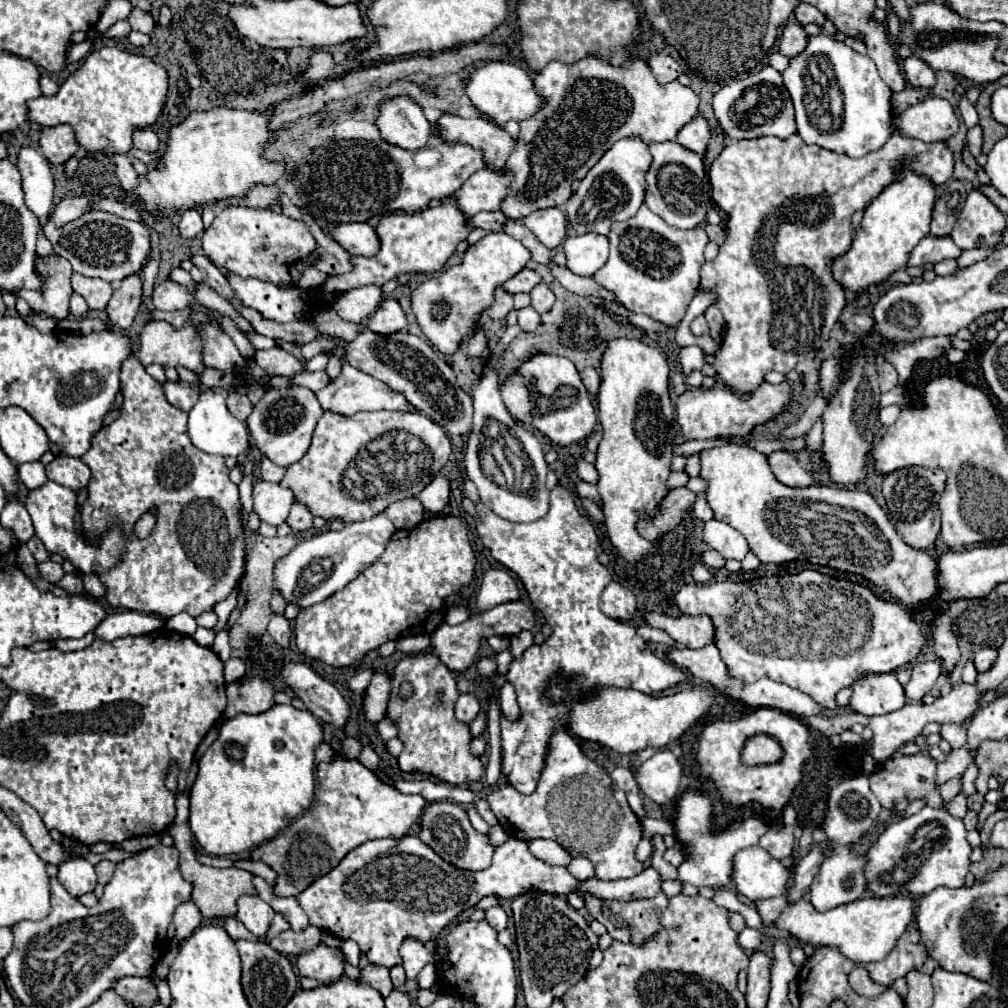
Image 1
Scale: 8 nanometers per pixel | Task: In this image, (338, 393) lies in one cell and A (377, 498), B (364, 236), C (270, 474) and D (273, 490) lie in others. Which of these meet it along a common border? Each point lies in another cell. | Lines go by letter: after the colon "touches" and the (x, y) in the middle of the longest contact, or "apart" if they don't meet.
A: touches (368, 411)
B: apart
C: apart
D: apart

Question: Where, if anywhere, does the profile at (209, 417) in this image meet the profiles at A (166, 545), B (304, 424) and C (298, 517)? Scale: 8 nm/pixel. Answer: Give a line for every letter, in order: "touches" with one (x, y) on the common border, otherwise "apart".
A: touches (195, 445)
B: touches (248, 431)
C: apart

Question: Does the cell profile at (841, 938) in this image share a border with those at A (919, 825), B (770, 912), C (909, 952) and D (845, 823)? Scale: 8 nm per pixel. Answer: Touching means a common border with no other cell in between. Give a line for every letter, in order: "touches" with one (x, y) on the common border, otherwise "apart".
A: touches (883, 897)
B: touches (779, 914)
C: touches (891, 949)
D: touches (831, 908)

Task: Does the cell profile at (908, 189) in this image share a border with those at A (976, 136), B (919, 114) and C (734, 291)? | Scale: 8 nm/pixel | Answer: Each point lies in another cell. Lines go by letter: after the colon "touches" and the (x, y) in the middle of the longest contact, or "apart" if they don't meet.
A: apart
B: apart
C: touches (897, 177)

